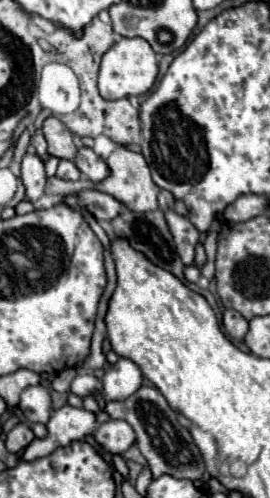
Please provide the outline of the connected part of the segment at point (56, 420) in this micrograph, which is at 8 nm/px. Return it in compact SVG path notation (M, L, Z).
M64 405L56 409L46 423L46 437L34 439L22 453L22 461L34 461L40 457L50 455L58 447L66 447L70 441L80 441L88 433L94 431L94 413L88 413L84 409L76 409L72 405Z

